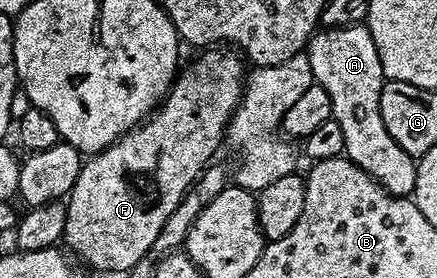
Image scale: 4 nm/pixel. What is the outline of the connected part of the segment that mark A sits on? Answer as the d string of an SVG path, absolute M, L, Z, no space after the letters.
M352 24L348 28L330 28L320 30L308 41L306 55L310 62L313 81L324 88L332 103L331 119L342 126L345 134L344 151L349 160L354 161L362 170L375 177L388 192L396 196L411 197L416 190L417 161L386 130L386 122L382 122L380 99L386 83L384 67L378 54L378 46L374 46L374 38L364 24Z

